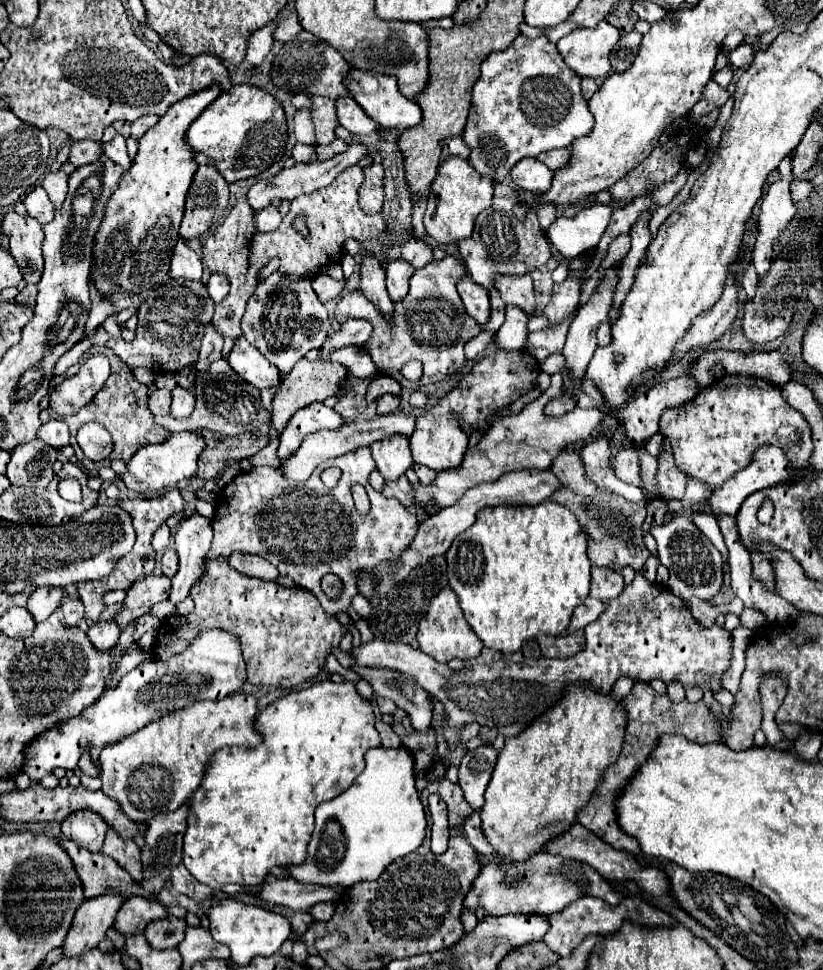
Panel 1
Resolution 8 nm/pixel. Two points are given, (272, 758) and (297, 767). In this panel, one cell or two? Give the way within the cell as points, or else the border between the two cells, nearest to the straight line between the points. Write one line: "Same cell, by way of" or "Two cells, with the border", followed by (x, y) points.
Same cell, by way of (295, 768)

